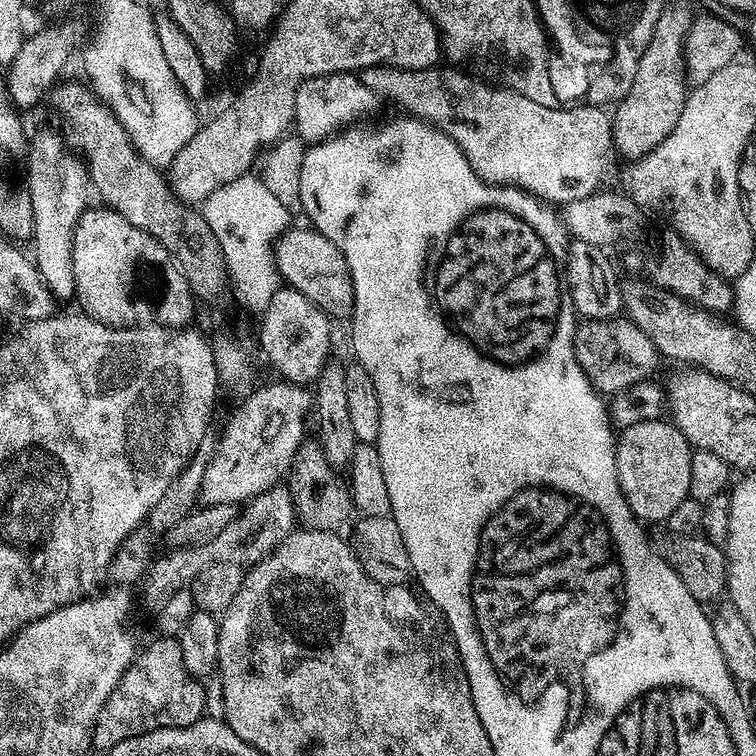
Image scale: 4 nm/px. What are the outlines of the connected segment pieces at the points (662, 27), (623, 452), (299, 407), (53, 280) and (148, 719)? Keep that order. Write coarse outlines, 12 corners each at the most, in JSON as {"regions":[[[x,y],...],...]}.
{"regions":[[[660,13],[612,143],[632,162],[678,126],[684,39],[693,17]],[[667,419],[615,441],[622,494],[641,522],[689,499],[694,449]],[[287,382],[239,401],[199,503],[247,502],[285,479],[310,396]],[[56,132],[31,133],[34,263],[62,302],[90,204],[88,165]],[[156,638],[92,727],[103,750],[205,715],[179,639]]]}

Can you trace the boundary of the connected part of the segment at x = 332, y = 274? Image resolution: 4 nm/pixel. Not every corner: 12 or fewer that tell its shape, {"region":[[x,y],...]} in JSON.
{"region":[[293,227],[277,241],[283,283],[333,321],[356,291],[342,250]]}

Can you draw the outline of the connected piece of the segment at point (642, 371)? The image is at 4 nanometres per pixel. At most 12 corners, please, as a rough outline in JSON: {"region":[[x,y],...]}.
{"region":[[627,318],[585,319],[572,350],[597,393],[647,381],[658,351]]}

